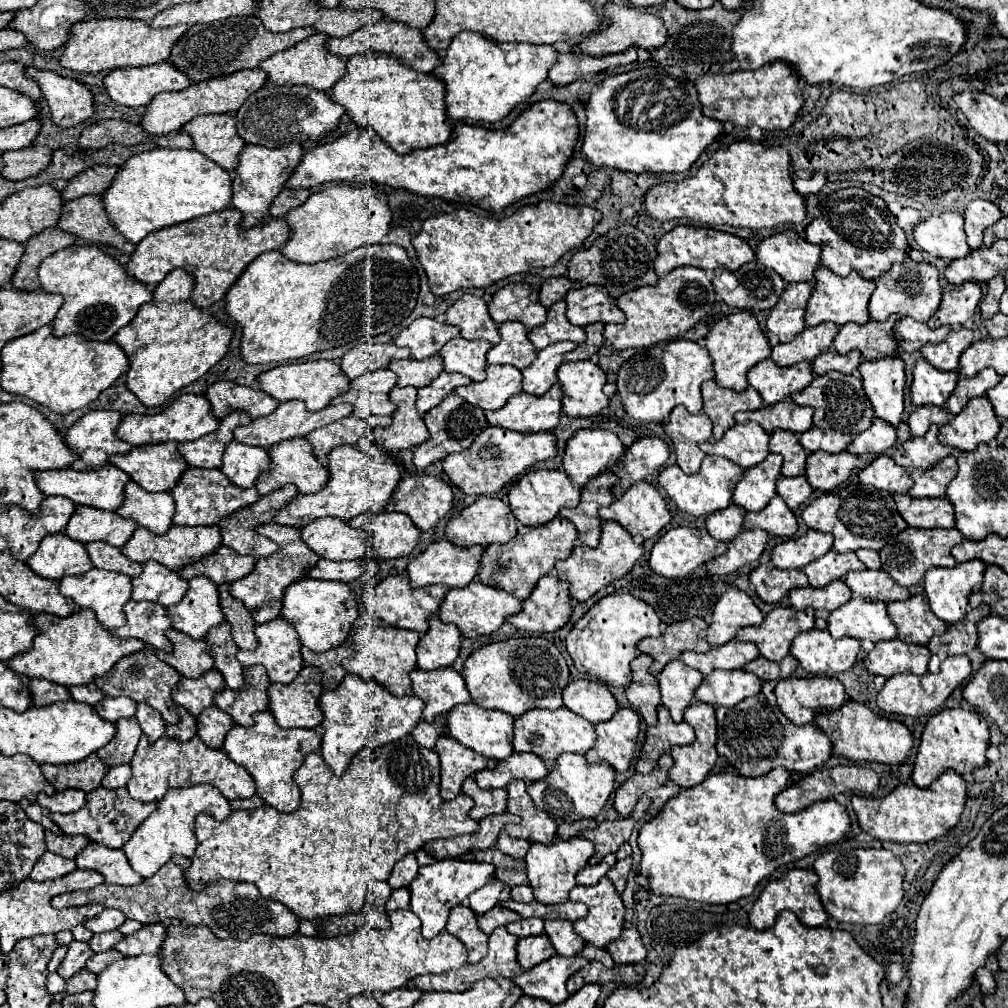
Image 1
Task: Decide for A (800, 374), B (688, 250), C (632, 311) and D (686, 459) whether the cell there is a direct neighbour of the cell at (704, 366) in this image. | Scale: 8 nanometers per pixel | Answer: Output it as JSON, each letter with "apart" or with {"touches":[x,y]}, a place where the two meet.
{"A":"apart","B":"apart","C":{"touches":[658,343]},"D":{"touches":[687,411]}}

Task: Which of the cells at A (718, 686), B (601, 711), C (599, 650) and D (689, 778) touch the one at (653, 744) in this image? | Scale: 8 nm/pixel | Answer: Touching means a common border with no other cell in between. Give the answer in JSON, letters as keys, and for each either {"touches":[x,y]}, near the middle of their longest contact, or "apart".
{"A":"apart","B":"apart","C":"apart","D":{"touches":[688,743]}}

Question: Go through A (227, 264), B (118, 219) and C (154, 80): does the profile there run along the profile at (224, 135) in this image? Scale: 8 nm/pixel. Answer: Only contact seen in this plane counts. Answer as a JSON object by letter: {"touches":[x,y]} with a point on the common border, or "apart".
{"A":"apart","B":{"touches":[212,160]},"C":"apart"}

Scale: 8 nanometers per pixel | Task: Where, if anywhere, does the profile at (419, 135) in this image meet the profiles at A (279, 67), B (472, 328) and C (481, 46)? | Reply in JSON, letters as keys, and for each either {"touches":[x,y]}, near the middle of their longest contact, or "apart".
{"A":{"touches":[340,77]},"B":"apart","C":{"touches":[444,96]}}

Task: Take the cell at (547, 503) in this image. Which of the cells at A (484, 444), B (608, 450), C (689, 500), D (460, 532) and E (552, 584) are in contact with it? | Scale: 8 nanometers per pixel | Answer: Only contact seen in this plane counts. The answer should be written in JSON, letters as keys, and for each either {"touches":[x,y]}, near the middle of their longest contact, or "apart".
{"A":{"touches":[522,475]},"B":{"touches":[570,479]},"C":"apart","D":{"touches":[512,512]},"E":"apart"}

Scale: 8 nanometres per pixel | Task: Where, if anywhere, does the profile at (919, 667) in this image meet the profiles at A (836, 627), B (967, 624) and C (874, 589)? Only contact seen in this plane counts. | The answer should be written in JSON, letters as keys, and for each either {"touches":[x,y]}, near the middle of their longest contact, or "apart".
{"A":{"touches":[885,640]},"B":{"touches":[929,658]},"C":"apart"}

